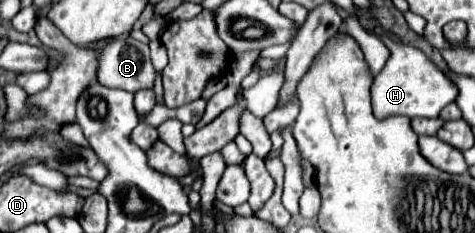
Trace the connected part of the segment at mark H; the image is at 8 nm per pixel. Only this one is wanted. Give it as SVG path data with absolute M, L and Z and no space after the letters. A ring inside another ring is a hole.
M386 42L390 58L372 84L372 110L376 118L406 116L406 118L436 118L440 110L456 100L458 90L446 74L434 66L418 48Z

